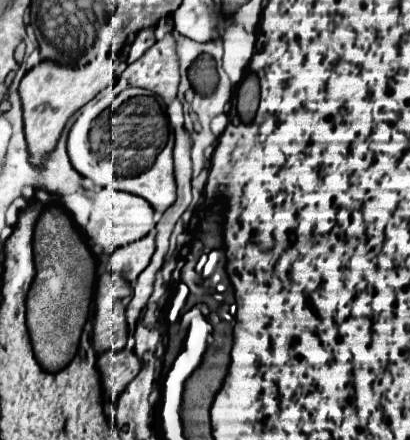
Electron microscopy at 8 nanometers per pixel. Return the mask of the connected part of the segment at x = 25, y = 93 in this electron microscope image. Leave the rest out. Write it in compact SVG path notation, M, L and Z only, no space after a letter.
M120 53L116 59L108 57L96 57L86 65L60 65L56 61L40 61L36 67L32 67L20 81L20 99L24 109L24 129L26 129L26 141L30 149L30 159L34 165L40 165L44 155L56 147L56 141L68 121L70 115L74 115L84 103L88 103L94 95L98 95L102 89L106 89L114 75L118 63L124 59L124 53Z

